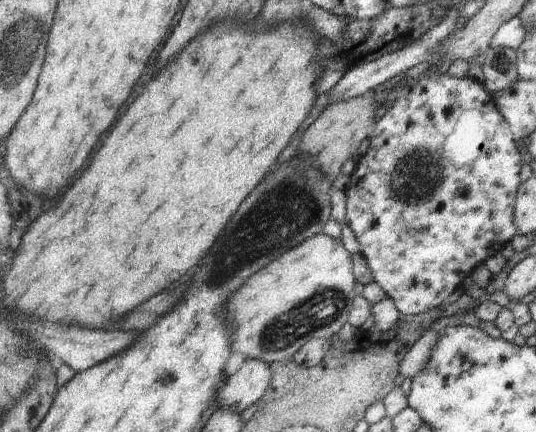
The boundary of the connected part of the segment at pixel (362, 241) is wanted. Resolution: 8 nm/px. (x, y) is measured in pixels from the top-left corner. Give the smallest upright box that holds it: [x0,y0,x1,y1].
[344,67,520,315]

